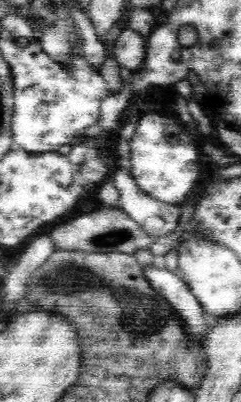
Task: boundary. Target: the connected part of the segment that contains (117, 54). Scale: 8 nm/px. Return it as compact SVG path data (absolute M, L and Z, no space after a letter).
M129 28L119 33L119 38L113 42L113 57L119 67L131 72L141 69L146 56L146 39Z

